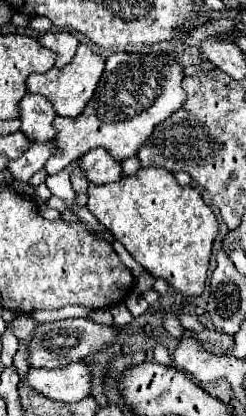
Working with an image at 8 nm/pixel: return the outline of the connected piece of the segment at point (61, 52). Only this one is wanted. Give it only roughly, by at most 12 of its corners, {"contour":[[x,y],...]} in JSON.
{"contour":[[47,31],[39,43],[57,53],[55,67],[73,59],[79,39],[71,31]]}

